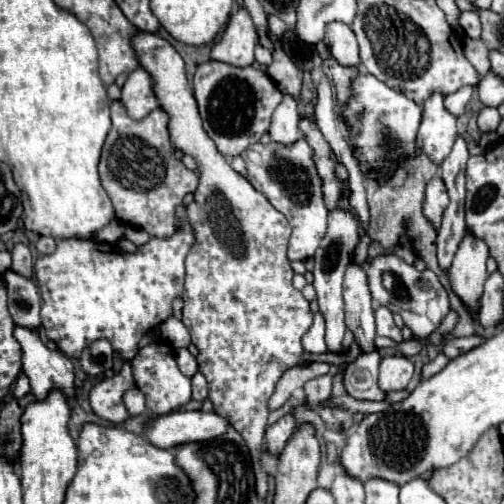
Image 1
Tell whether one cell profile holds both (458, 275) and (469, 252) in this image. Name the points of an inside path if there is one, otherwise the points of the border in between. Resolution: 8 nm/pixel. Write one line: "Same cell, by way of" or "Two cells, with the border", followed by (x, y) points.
Same cell, by way of (469, 264)

